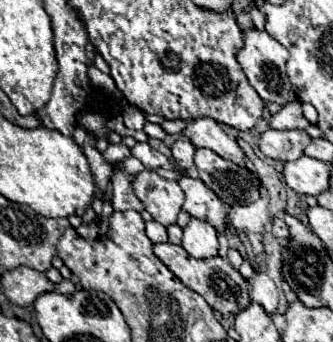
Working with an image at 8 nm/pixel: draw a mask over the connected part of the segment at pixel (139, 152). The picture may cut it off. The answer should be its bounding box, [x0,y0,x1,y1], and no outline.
[132,143,178,169]

